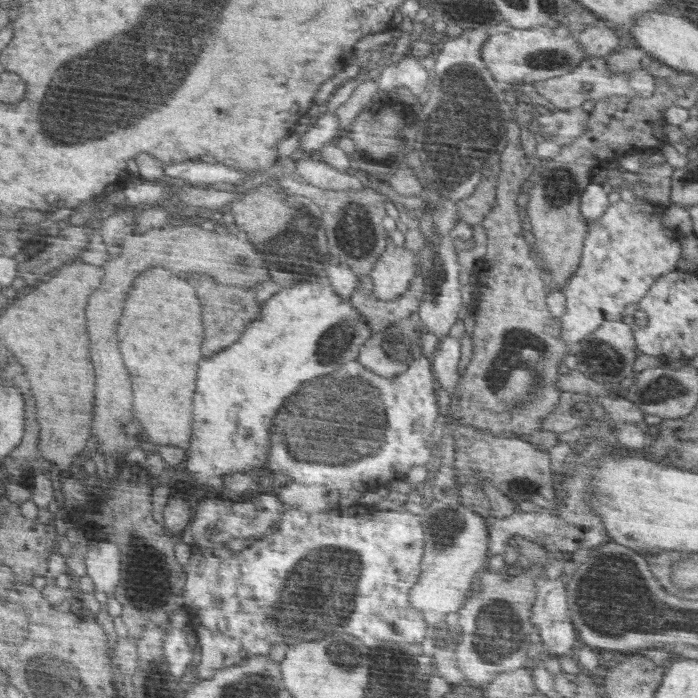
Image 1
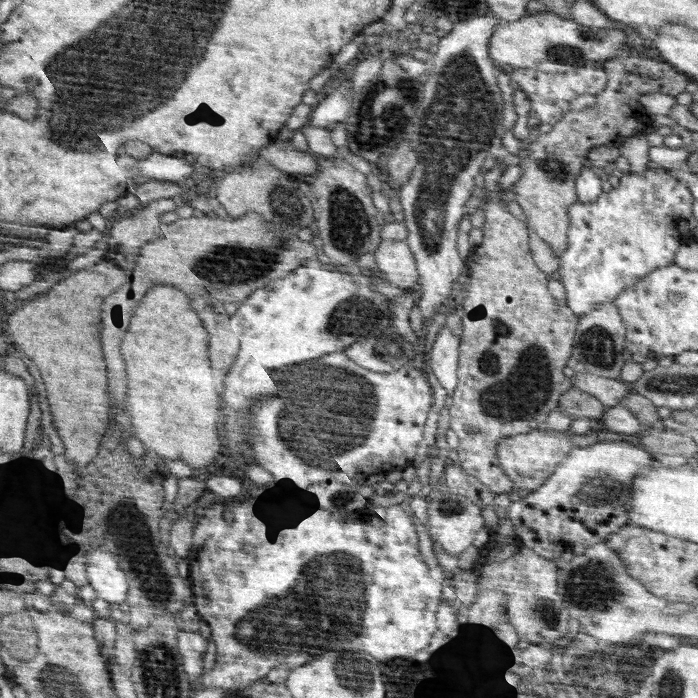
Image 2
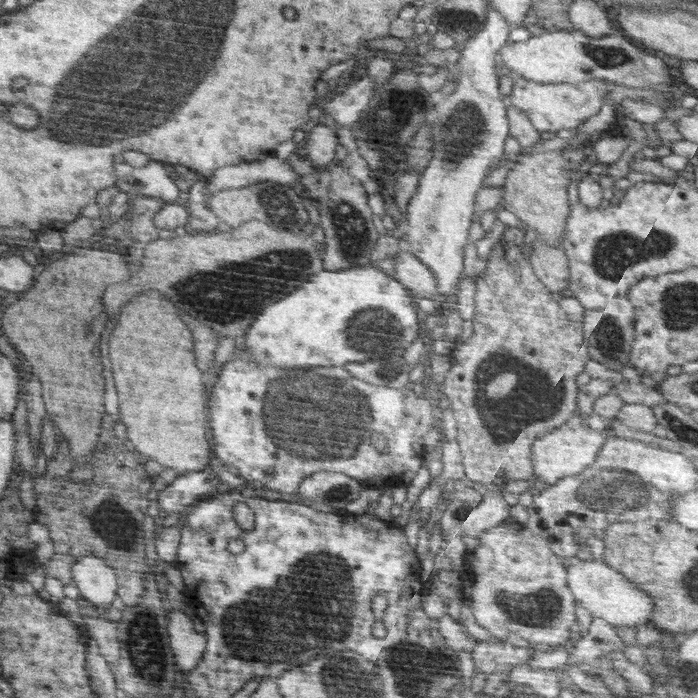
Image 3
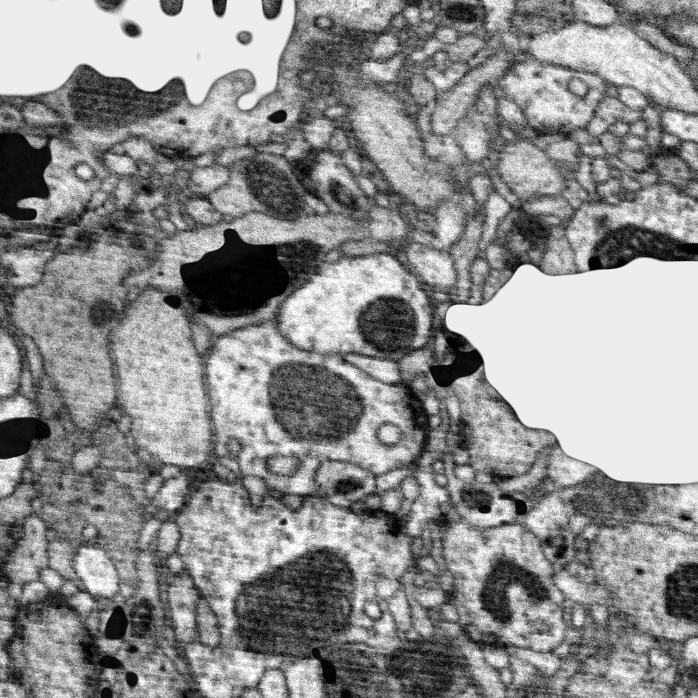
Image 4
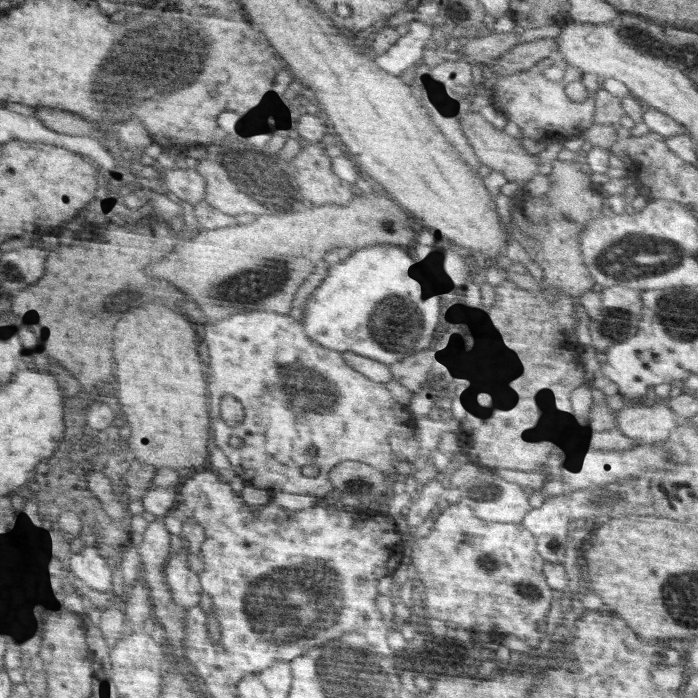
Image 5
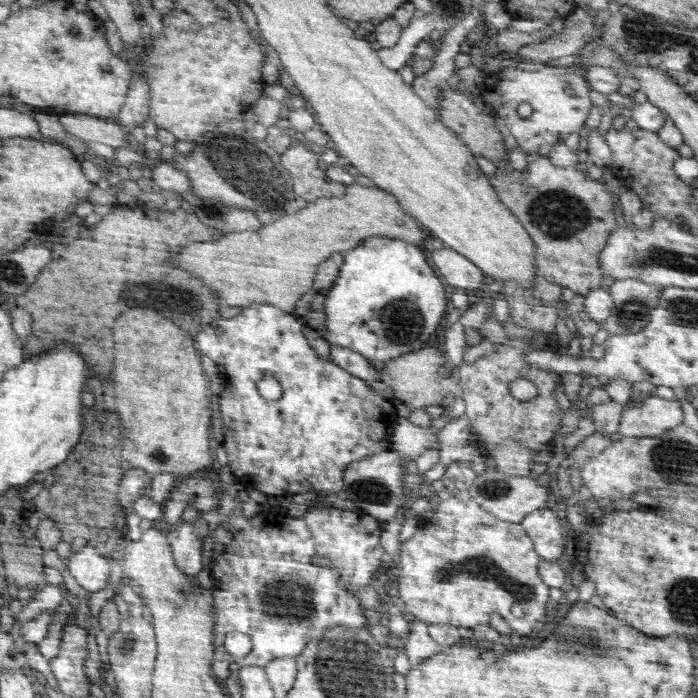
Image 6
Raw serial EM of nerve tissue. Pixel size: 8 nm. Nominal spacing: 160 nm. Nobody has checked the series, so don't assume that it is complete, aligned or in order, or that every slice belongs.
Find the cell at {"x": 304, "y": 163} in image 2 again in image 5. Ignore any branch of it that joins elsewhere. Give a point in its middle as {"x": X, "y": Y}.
{"x": 189, "y": 186}

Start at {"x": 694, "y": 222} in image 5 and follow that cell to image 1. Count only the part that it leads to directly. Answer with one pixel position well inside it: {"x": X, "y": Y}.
{"x": 626, "y": 251}

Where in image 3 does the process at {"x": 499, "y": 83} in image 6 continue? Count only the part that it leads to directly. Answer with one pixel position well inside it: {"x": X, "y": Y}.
{"x": 554, "y": 107}

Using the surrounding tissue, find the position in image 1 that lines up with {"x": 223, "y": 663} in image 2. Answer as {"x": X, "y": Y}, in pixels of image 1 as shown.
{"x": 216, "y": 655}

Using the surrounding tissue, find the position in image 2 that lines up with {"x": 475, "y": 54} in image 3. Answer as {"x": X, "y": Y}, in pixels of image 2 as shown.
{"x": 472, "y": 39}

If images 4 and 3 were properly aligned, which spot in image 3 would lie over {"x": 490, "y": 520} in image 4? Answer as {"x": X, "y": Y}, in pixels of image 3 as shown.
{"x": 494, "y": 513}

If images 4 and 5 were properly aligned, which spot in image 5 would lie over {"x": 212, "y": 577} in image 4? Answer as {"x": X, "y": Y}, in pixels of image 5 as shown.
{"x": 212, "y": 577}

